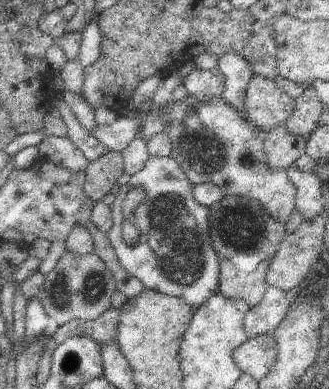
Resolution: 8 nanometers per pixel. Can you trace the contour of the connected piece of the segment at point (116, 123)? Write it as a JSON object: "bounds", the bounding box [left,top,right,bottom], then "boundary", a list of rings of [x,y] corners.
{"bounds":[89,108,147,152],"boundary":[[[147,108],[142,115],[134,118],[121,116],[116,118],[111,124],[96,124],[89,134],[93,135],[98,141],[101,141],[108,152],[123,152],[125,147],[135,138],[136,130],[144,125]]]}

